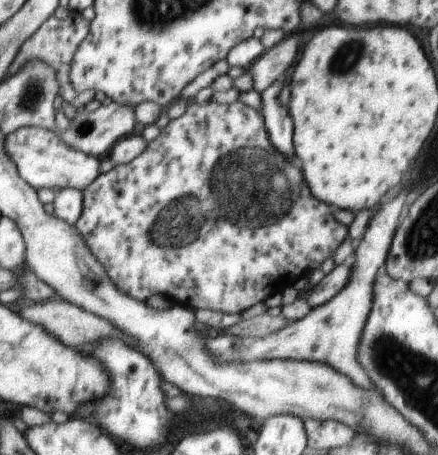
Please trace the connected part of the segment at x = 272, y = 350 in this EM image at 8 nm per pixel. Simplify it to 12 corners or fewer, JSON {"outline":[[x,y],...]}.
{"outline":[[409,186],[381,204],[353,250],[349,282],[259,338],[213,336],[221,364],[307,360],[375,390],[357,364]]}

